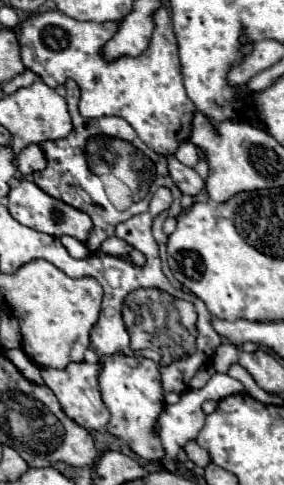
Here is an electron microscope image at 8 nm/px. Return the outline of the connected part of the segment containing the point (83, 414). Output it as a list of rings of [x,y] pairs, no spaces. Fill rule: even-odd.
[[[69,363],[65,369],[53,369],[49,367],[41,368],[41,377],[45,381],[45,385],[55,393],[55,397],[61,403],[63,413],[75,421],[77,425],[85,427],[85,429],[99,429],[109,421],[109,411],[101,399],[101,391],[99,391],[99,373],[101,373],[101,363]]]

